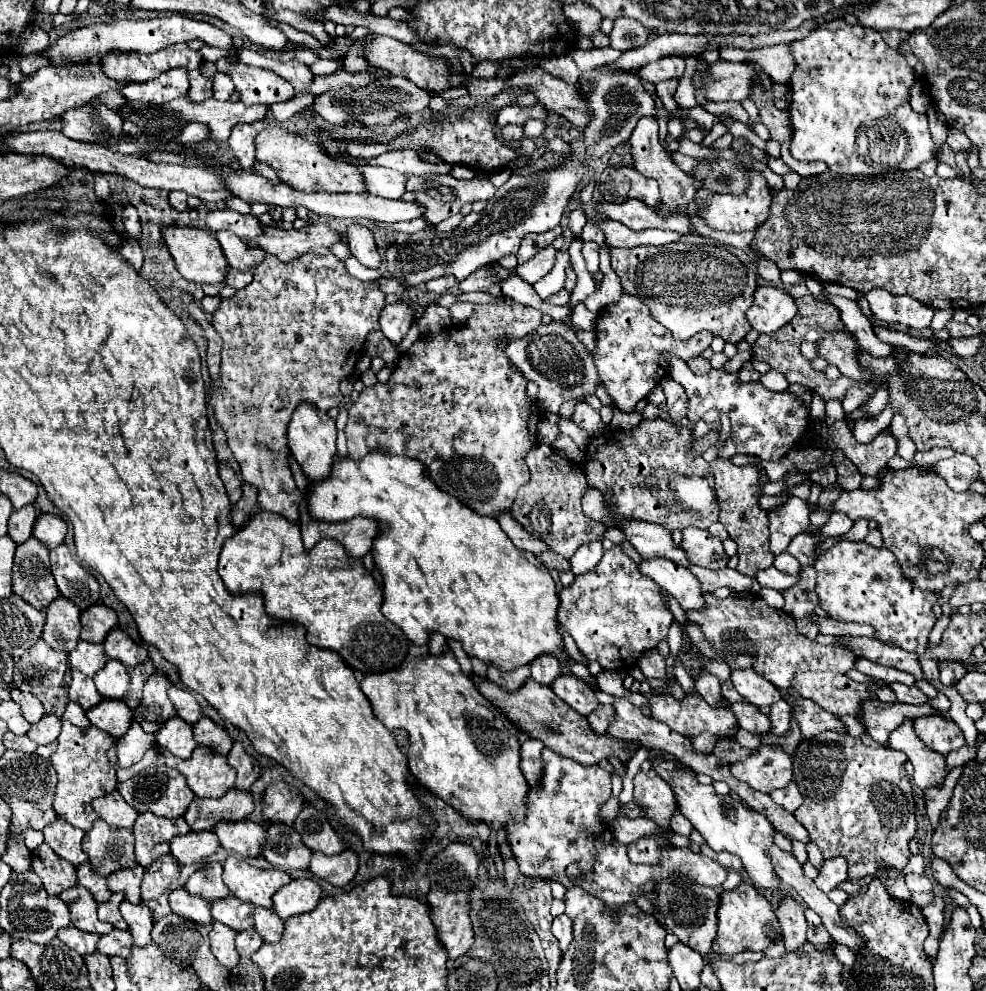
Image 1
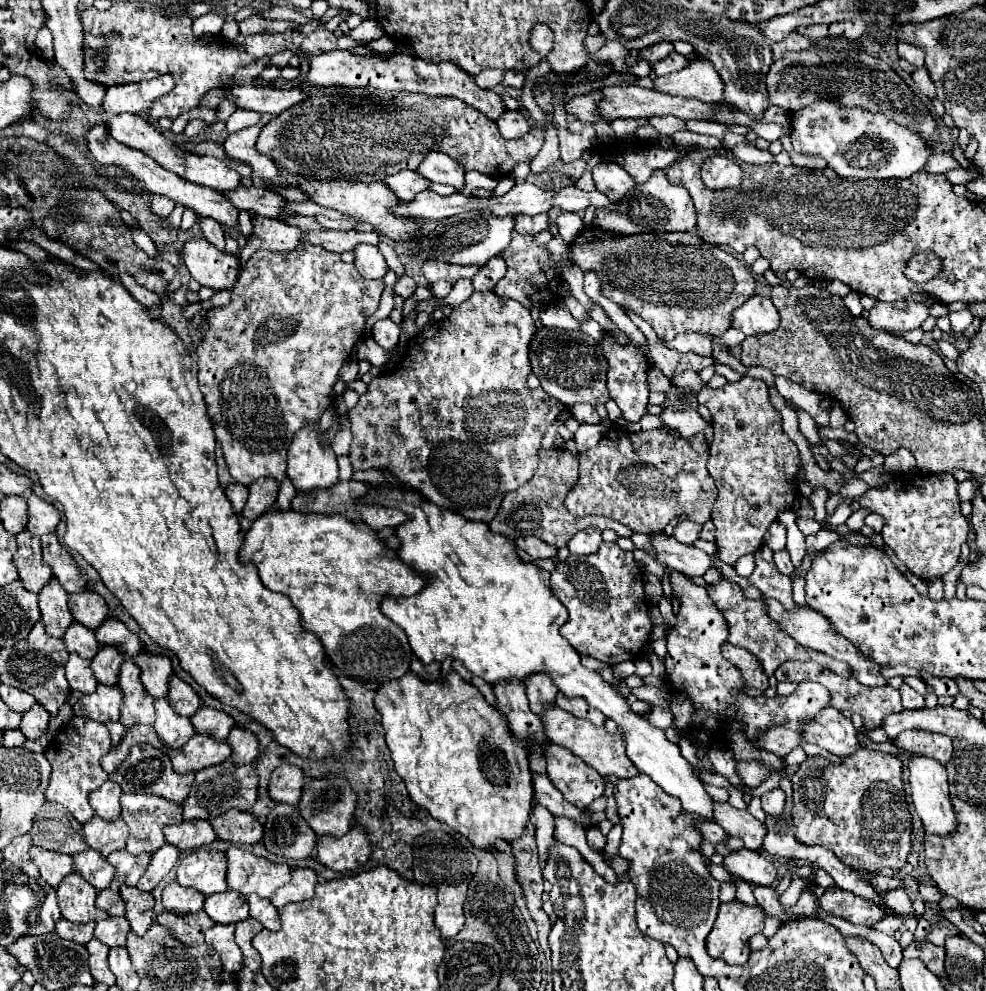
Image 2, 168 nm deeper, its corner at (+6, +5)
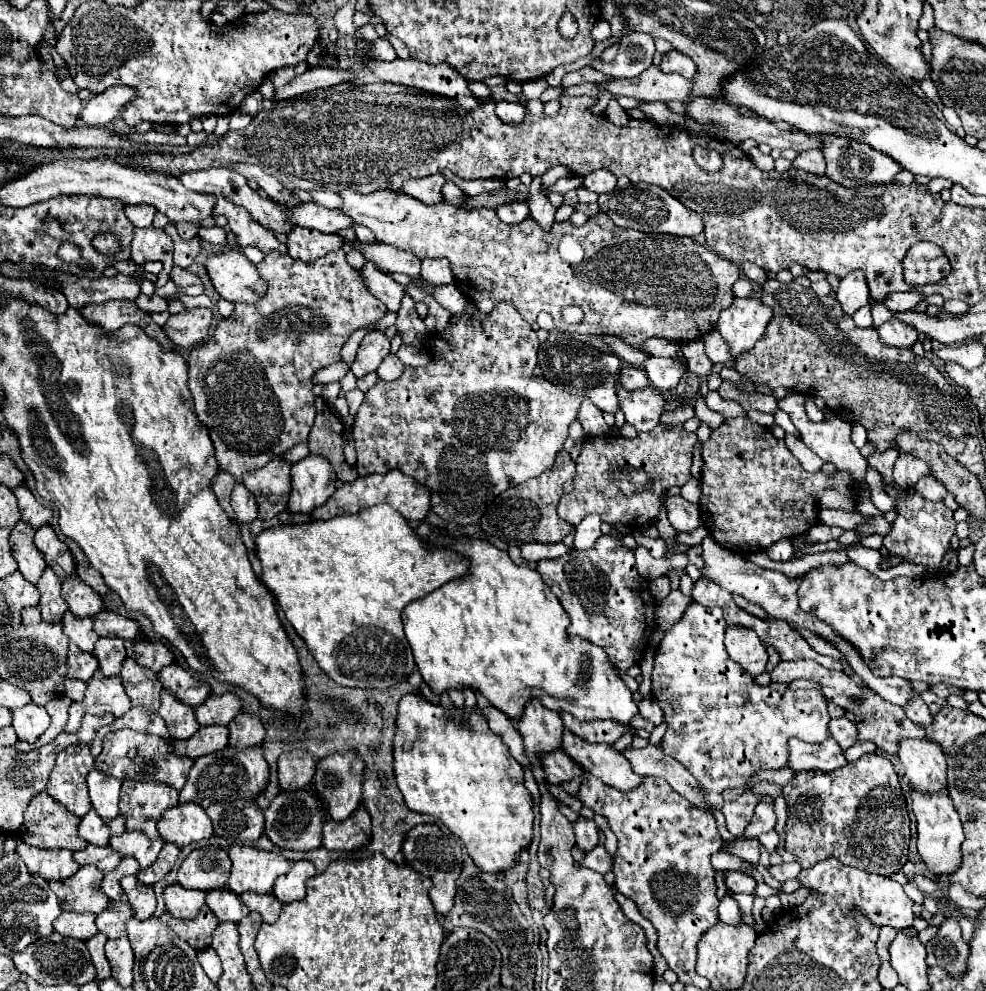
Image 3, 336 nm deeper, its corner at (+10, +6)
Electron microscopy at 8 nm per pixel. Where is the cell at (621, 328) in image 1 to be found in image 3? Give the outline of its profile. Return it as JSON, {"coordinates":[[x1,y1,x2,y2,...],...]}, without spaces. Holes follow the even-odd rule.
{"coordinates":[[616,377,616,395,626,421,634,425,636,431,652,431,658,425,662,407,666,403,660,391,656,391,654,387,628,391,620,385,620,379]]}

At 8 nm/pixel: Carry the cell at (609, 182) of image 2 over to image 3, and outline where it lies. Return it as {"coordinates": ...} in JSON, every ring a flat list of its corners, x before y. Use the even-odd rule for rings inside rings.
{"coordinates":[[594,171,584,177,584,187,594,193,608,193,616,187,616,177,608,171]]}

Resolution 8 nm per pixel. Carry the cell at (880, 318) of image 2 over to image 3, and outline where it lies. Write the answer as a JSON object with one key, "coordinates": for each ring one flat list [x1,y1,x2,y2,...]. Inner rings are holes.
{"coordinates":[[888,319,876,331,880,335,880,341,884,341,884,345,894,345,894,347,912,347,918,339,916,329,912,329,912,325,908,325,906,321,898,319]]}

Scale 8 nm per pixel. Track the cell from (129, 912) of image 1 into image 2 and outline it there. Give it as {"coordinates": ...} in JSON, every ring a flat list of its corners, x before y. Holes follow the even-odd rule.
{"coordinates":[[120,886,120,894,126,902,126,918,130,922,130,928,136,934,146,934,146,930,152,926,154,918,154,898,150,892,142,892,134,886]]}

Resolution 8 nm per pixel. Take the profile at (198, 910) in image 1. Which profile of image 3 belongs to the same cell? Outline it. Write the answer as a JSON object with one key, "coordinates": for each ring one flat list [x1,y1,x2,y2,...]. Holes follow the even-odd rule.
{"coordinates":[[174,883,164,887,164,903,168,913,180,919,194,919,204,905,204,891,198,889,184,889,182,885]]}

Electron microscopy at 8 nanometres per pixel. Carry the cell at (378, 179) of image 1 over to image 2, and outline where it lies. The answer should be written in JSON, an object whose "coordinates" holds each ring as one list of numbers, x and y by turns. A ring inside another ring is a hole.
{"coordinates":[[404,170,400,174,394,174,392,178,386,178,384,182,404,202,414,200,416,194,420,194,420,192,430,188,430,180,426,180,424,176,420,176,418,172,412,172,412,170]]}

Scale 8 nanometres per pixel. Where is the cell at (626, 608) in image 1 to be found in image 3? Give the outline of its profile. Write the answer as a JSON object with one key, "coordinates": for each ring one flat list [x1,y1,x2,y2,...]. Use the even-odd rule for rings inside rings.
{"coordinates":[[602,535,592,549,572,549,560,559,538,561,536,569,570,617,568,635,584,637,602,647,608,661,620,671,642,659,646,635,654,627,656,603,648,593,648,583,636,571,634,551,624,549,610,535]]}

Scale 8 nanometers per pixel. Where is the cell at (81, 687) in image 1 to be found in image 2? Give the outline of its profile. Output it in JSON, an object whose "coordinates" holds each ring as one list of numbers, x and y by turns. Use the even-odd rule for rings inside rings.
{"coordinates":[[70,654,66,662,66,680,70,682,72,690,80,690,84,694,92,694,96,690,96,678,90,668,90,660,80,658,78,654]]}

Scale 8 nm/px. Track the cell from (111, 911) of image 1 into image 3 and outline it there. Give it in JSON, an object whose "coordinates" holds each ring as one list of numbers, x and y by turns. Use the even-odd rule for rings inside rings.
{"coordinates":[[116,869,116,871,108,873,108,875,104,875,102,885,100,885,102,893,112,901,126,901,126,895,124,895,124,891,120,887,120,877,122,877,122,871]]}

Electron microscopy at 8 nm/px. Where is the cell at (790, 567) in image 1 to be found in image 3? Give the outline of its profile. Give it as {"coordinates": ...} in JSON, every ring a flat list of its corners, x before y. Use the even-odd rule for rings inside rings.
{"coordinates":[[782,539,782,541,776,541,772,543,768,549,766,549,766,555,772,559,772,561,788,561,794,553,794,547,788,539]]}

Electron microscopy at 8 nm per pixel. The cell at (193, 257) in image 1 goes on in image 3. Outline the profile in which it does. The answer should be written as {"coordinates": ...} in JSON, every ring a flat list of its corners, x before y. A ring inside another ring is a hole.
{"coordinates":[[226,249,208,257,204,267,220,297,232,303,256,303,266,289,266,281,262,281,256,267,238,249]]}

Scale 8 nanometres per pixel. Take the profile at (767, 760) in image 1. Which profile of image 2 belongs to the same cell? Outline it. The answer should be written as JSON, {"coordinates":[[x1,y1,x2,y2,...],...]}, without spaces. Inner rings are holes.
{"coordinates":[[742,762,742,764,736,766,736,772,738,772,738,776,744,780,744,784,748,788,758,788,760,782,768,774,772,774,774,770,768,768,768,766,764,766,764,764,760,764,760,762]]}

